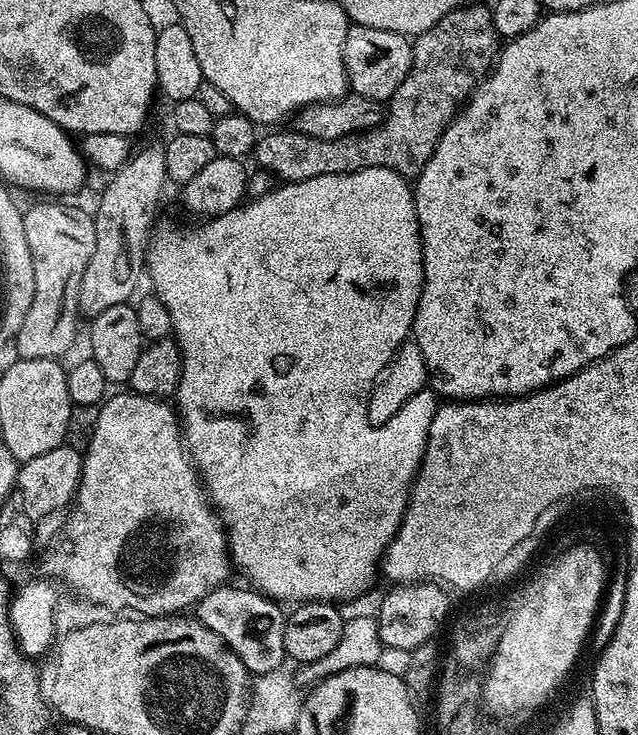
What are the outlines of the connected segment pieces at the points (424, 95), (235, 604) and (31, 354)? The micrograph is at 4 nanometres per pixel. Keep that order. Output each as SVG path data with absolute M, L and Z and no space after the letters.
M465 3L463 8L455 8L450 14L446 14L446 18L442 18L434 26L430 26L430 30L426 30L422 35L415 37L412 40L412 61L410 62L410 70L406 74L406 78L402 82L402 86L398 86L398 90L394 90L392 99L387 101L386 115L384 121L377 128L371 128L368 132L357 132L354 136L343 136L337 140L319 140L318 138L310 138L306 134L295 130L289 132L280 132L284 130L272 130L269 136L261 135L256 141L256 151L254 160L257 160L259 167L263 171L269 172L277 181L293 184L294 182L302 182L306 178L322 178L326 174L342 174L343 172L357 172L363 168L389 168L405 178L415 178L420 175L420 172L426 166L426 162L430 162L430 158L434 154L436 144L442 138L442 134L446 130L446 126L453 120L456 113L460 111L462 105L471 96L472 92L480 84L481 80L492 71L493 64L496 63L497 55L502 47L501 37L496 35L494 26L492 25L492 10L486 3L472 4Z
M232 582L225 583L219 588L210 590L195 605L194 616L200 623L205 624L246 666L253 677L274 670L279 664L285 663L284 654L284 622L286 612L277 601L264 596L251 587L235 588Z
M32 204L23 209L22 215L22 230L26 230L26 244L30 246L30 258L34 262L34 302L30 302L26 318L22 318L22 326L14 341L15 355L22 360L60 360L71 350L76 340L76 323L82 320L78 292L86 266L90 266L90 258L94 255L96 222L91 211L83 212L72 204Z

